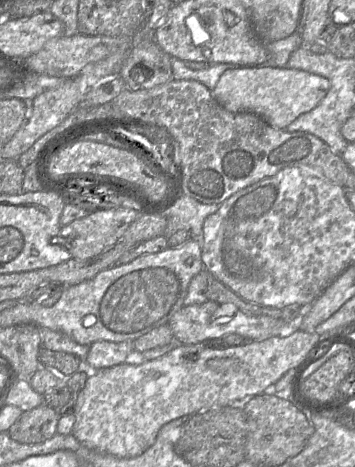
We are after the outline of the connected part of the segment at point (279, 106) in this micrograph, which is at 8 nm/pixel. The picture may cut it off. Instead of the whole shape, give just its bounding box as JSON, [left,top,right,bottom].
[212,66,330,129]

